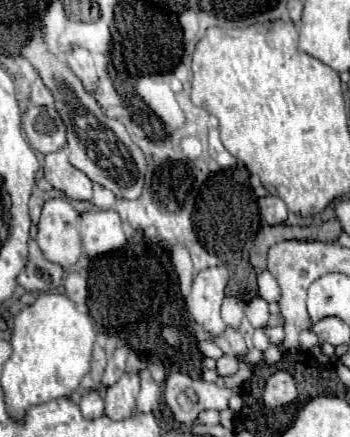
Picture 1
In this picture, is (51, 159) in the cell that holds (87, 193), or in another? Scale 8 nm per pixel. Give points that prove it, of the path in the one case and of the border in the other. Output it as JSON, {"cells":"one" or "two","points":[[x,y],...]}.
{"cells":"one","points":[[83,192]]}

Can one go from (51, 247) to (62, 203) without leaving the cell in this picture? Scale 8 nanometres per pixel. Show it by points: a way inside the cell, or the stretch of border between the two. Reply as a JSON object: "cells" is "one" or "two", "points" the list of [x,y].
{"cells":"one","points":[[57,218]]}

